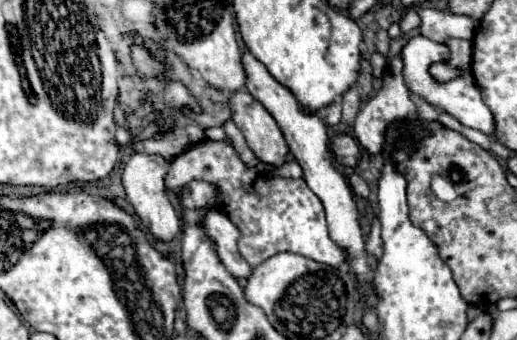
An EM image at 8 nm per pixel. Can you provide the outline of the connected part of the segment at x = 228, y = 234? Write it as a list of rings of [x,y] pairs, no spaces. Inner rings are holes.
[[[208,209],[204,213],[204,219],[200,221],[204,233],[210,237],[210,241],[216,247],[216,253],[222,261],[222,265],[234,275],[234,277],[248,277],[252,267],[242,259],[242,255],[238,253],[238,229],[236,225],[222,213],[216,209]]]

